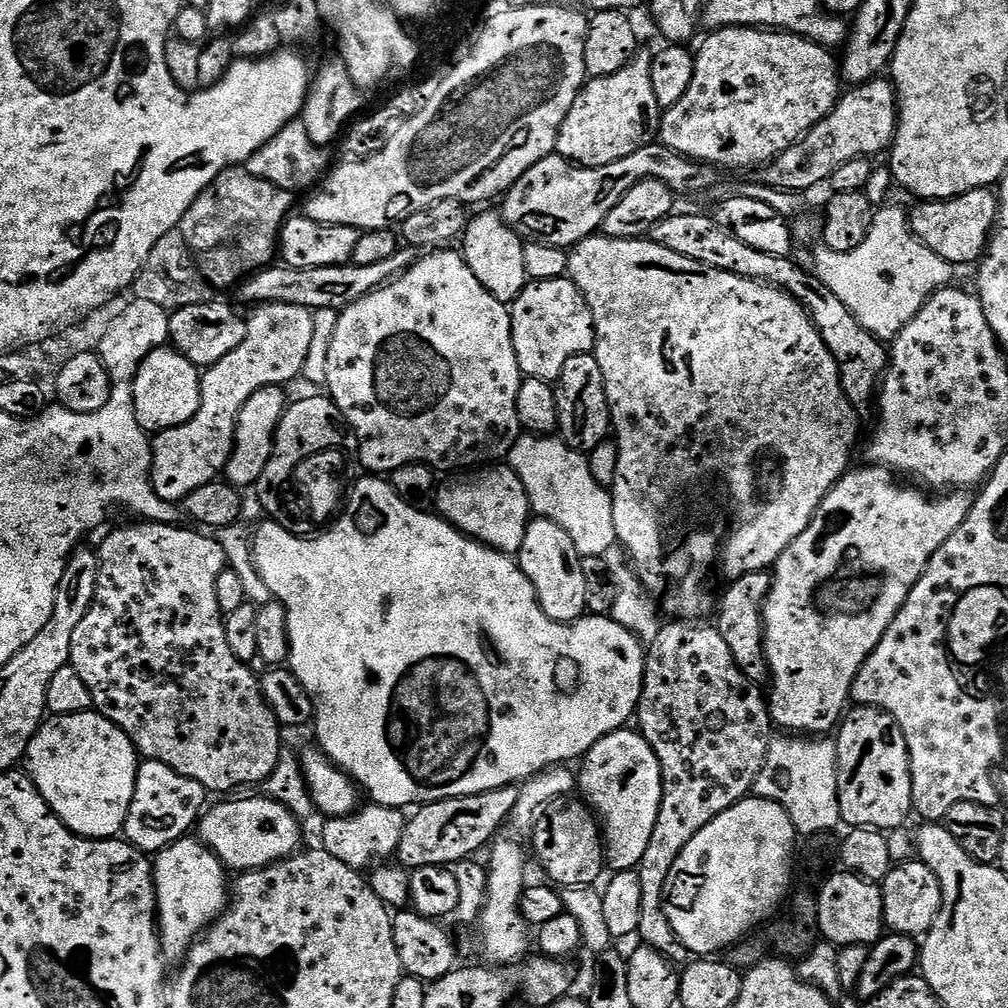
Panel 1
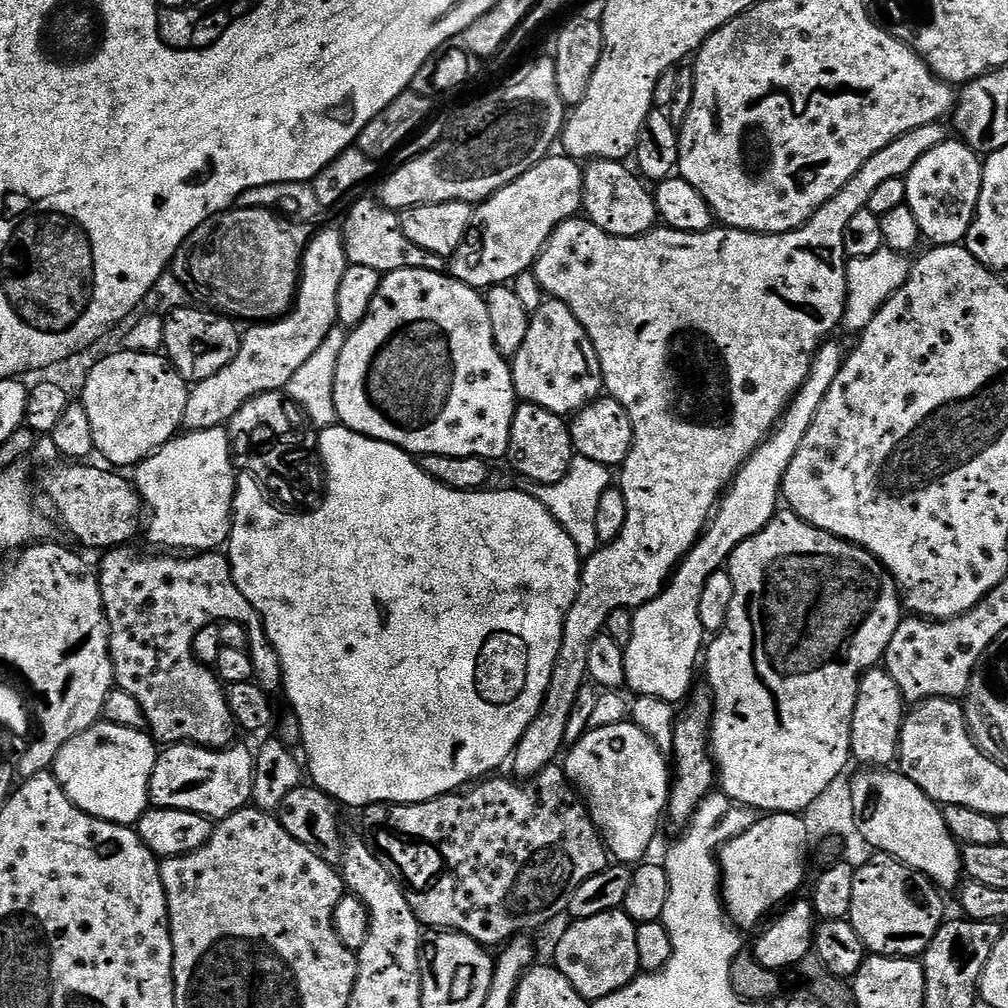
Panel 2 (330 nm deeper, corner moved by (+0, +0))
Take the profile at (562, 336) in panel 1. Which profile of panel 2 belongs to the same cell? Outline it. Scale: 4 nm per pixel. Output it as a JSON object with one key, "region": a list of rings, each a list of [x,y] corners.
{"region":[[[549,299],[538,311],[531,313],[526,342],[522,342],[522,350],[518,350],[518,354],[511,357],[510,363],[517,397],[523,403],[542,406],[565,418],[585,408],[590,401],[597,399],[605,391],[598,354],[578,318],[574,318],[572,311],[561,300]]]}

